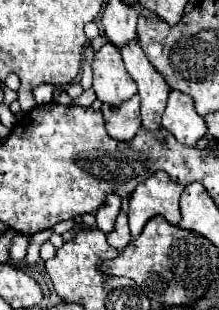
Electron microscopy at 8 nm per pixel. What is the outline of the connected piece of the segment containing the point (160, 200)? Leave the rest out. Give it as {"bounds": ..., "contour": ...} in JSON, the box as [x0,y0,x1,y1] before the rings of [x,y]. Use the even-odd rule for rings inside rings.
{"bounds":[128,172,184,238],"contour":[[[156,172],[138,184],[128,200],[128,222],[132,238],[138,238],[144,224],[154,216],[164,216],[170,224],[178,224],[182,190],[184,186],[172,182],[166,172]]]}

